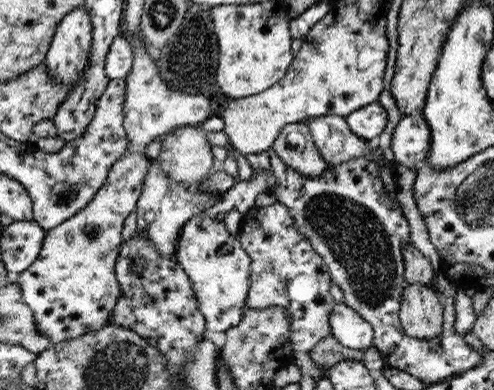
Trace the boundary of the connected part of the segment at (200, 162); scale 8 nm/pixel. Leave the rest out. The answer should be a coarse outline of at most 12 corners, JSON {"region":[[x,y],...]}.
{"region":[[201,126],[161,139],[158,161],[197,190],[220,167]]}

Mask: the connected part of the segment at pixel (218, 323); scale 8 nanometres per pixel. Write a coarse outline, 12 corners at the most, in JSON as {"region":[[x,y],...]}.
{"region":[[196,213],[175,258],[207,329],[248,310],[253,259],[223,221]]}

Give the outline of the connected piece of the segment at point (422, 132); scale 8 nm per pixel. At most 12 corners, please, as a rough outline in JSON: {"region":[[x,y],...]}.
{"region":[[403,116],[394,128],[395,162],[416,169],[430,152],[423,116]]}

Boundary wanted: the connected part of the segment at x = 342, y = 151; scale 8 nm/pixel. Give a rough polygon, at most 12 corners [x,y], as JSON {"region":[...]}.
{"region":[[345,117],[306,121],[329,165],[371,154],[386,163],[376,142],[352,133]]}

